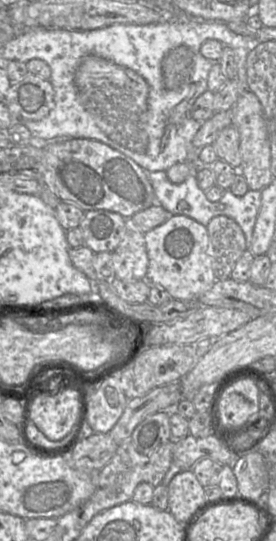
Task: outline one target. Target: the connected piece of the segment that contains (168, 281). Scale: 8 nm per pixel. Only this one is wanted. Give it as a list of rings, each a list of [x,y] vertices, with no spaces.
[[[183,215],[169,216],[166,222],[144,234],[149,265],[146,279],[163,287],[175,300],[197,301],[217,281],[209,254],[207,228]]]

